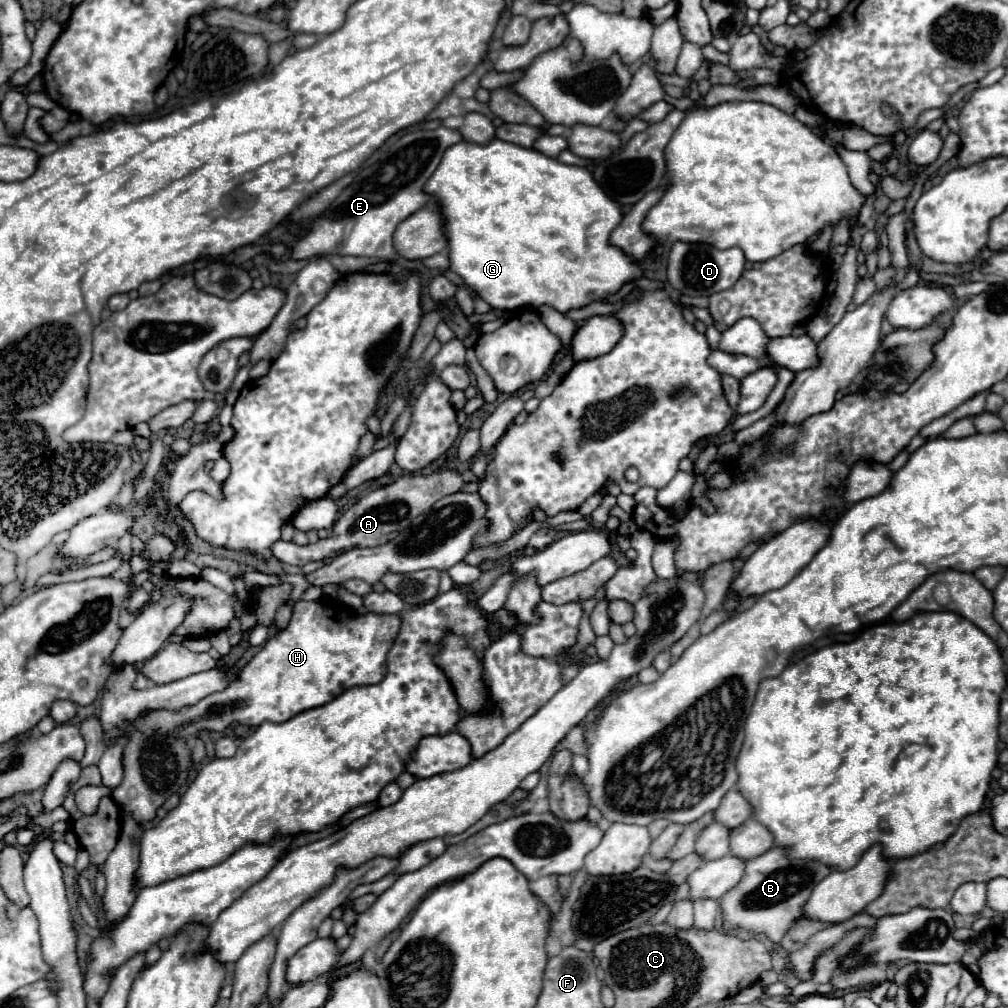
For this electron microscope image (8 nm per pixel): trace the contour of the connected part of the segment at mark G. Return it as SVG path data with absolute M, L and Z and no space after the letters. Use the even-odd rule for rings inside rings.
M499 138L491 140L485 146L471 144L471 142L459 142L445 152L439 168L425 184L425 192L429 192L441 204L441 212L445 218L445 232L447 232L449 250L451 250L449 252L451 270L455 274L459 274L467 286L471 286L487 304L491 304L497 310L523 312L523 310L537 310L541 306L551 306L559 312L569 312L573 308L583 308L583 306L589 306L591 302L603 300L605 296L617 294L627 282L635 282L635 280L643 278L643 274L645 274L641 264L633 264L633 260L629 260L629 256L621 256L621 252L617 252L617 248L613 248L613 244L609 244L609 232L613 232L613 228L617 228L617 224L621 222L621 216L623 216L621 204L613 204L613 200L609 200L609 196L605 196L605 192L601 192L601 188L597 188L597 182L593 180L593 176L587 168L567 166L567 164L559 162L557 158L549 158L533 148L521 148L517 144L509 144Z

